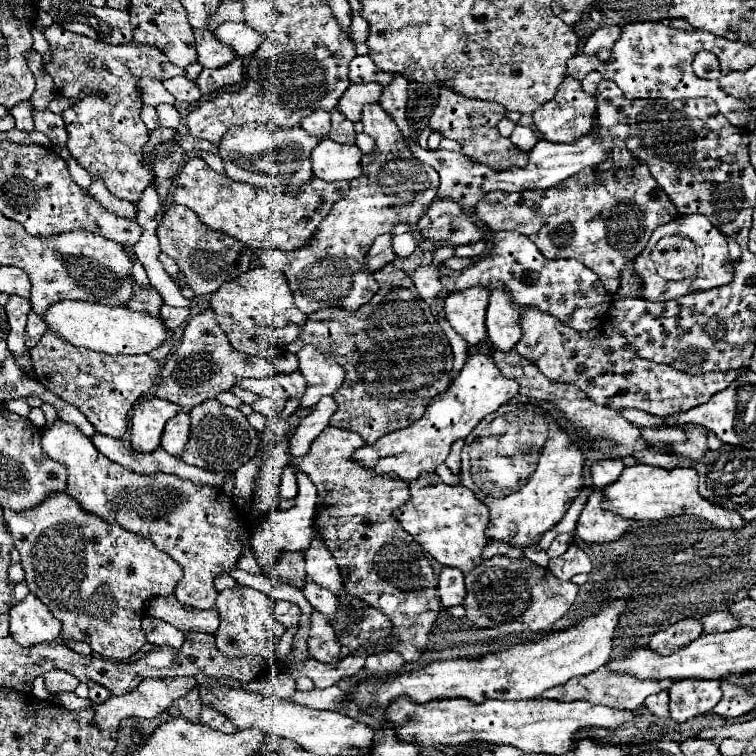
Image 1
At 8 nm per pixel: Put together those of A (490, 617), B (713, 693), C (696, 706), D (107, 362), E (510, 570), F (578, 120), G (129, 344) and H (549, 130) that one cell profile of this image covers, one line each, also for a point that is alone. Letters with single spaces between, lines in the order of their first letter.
A E
B C
D
F H
G

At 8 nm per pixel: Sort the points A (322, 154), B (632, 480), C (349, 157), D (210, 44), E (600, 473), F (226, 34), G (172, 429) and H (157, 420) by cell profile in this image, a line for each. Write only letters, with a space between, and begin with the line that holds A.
A C
B
D
E
F
G
H

